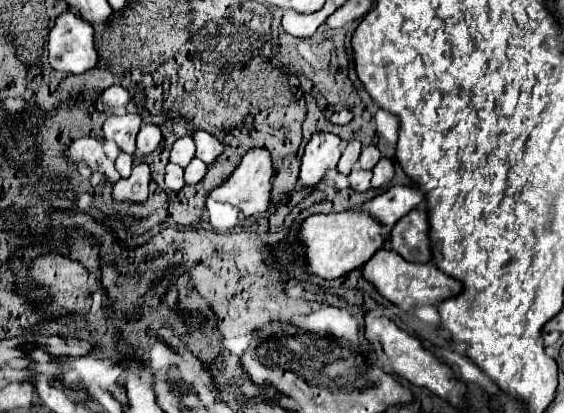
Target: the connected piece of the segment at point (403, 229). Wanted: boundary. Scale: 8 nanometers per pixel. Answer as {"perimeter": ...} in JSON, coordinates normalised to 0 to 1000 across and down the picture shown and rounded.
{"perimeter":[[[734,506],[720,525],[713,525],[695,554],[695,603],[713,617],[720,632],[759,637],[766,632],[762,613],[762,574],[759,574],[759,516]]]}

